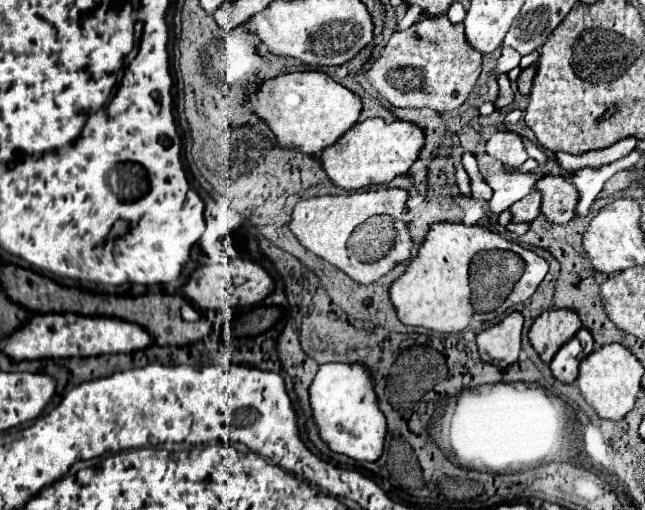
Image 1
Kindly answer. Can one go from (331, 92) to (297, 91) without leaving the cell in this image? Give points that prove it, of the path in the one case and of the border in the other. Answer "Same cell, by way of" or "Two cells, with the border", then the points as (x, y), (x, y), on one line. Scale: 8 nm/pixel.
Same cell, by way of (314, 92)

